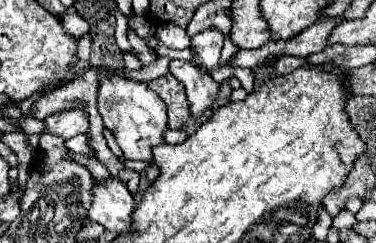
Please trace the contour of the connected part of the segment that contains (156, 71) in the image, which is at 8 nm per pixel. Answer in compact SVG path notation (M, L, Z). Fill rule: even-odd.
M158 56L158 59L148 65L143 66L142 69L136 71L128 71L128 69L124 69L124 71L120 71L122 75L126 75L126 77L130 77L130 79L134 81L142 81L142 82L150 82L153 79L156 79L168 72L170 62L165 62L165 60L161 60L161 57Z

